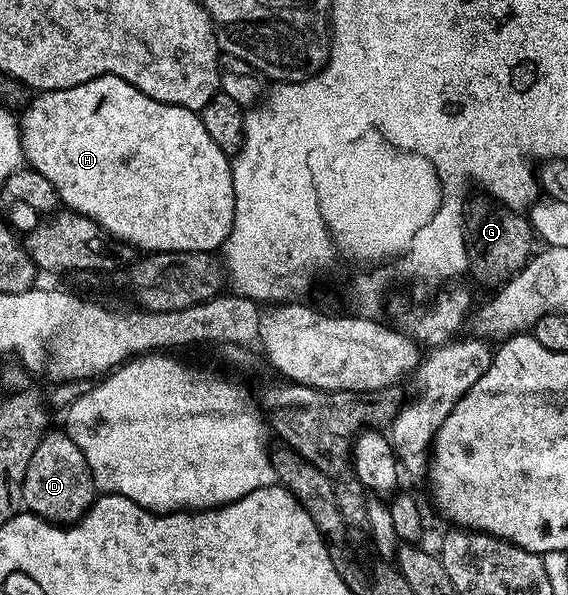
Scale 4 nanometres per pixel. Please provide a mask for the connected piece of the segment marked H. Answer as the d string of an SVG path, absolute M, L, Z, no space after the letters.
M115 75L96 77L87 83L79 83L66 89L47 89L38 92L25 106L19 117L21 127L21 152L28 168L35 170L51 187L55 187L58 202L66 210L81 213L95 223L99 223L112 237L118 237L132 245L134 250L149 253L213 253L224 246L229 232L233 230L233 220L237 214L237 196L233 186L233 167L230 154L224 153L207 135L207 127L203 127L200 116L187 107L179 107L171 103L163 103L159 99L151 99L151 95L143 95L131 83L119 79Z

